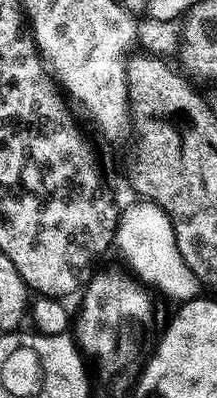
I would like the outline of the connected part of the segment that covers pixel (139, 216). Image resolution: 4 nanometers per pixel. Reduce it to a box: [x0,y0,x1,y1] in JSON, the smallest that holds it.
[114,199,201,302]

